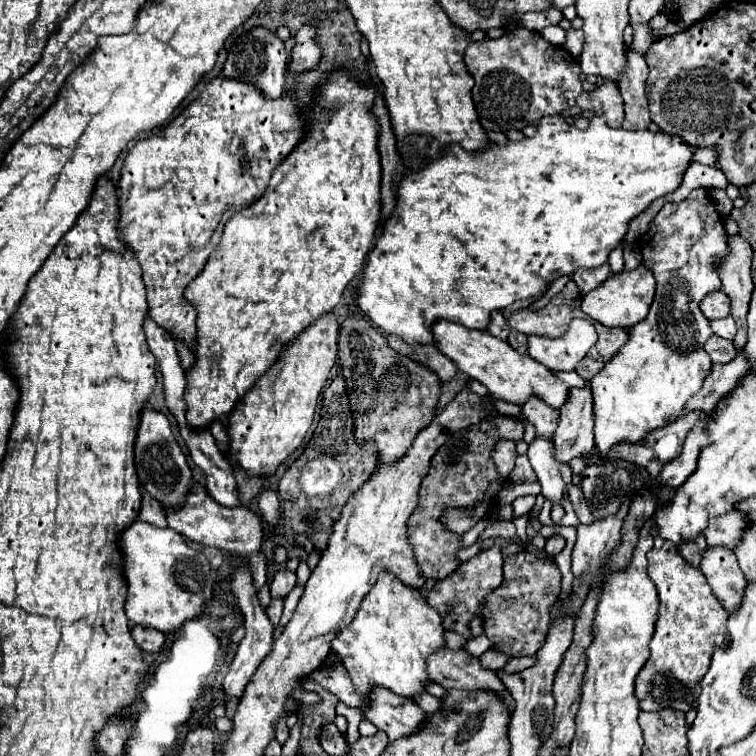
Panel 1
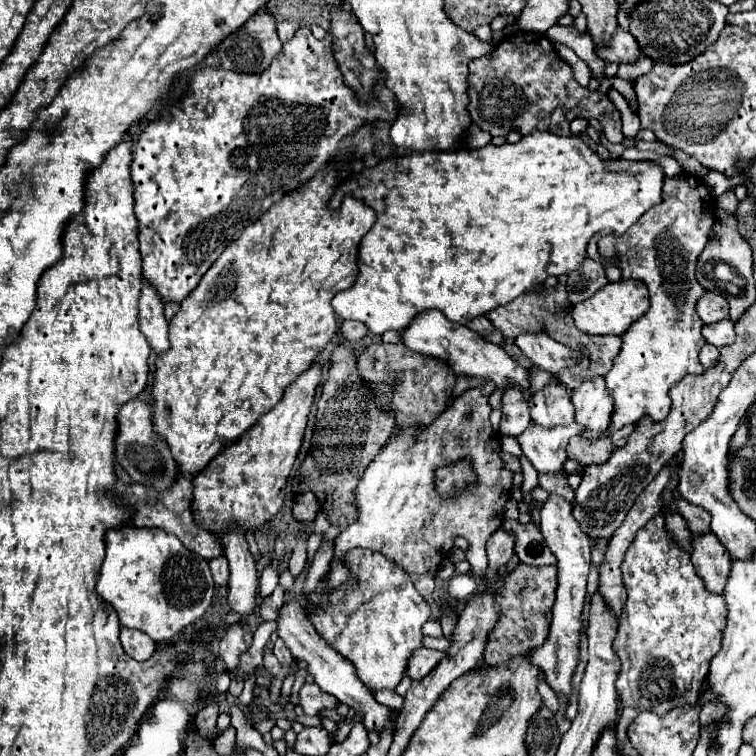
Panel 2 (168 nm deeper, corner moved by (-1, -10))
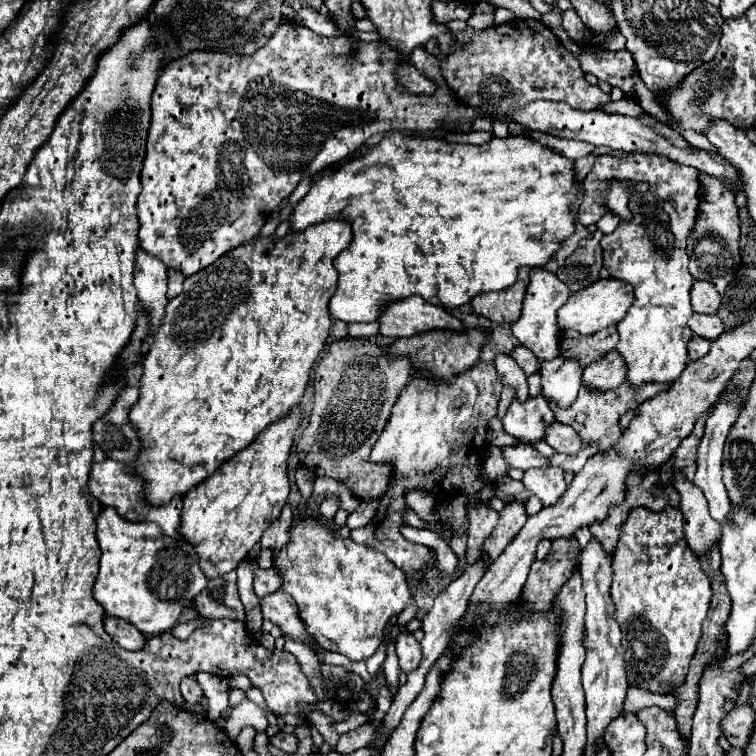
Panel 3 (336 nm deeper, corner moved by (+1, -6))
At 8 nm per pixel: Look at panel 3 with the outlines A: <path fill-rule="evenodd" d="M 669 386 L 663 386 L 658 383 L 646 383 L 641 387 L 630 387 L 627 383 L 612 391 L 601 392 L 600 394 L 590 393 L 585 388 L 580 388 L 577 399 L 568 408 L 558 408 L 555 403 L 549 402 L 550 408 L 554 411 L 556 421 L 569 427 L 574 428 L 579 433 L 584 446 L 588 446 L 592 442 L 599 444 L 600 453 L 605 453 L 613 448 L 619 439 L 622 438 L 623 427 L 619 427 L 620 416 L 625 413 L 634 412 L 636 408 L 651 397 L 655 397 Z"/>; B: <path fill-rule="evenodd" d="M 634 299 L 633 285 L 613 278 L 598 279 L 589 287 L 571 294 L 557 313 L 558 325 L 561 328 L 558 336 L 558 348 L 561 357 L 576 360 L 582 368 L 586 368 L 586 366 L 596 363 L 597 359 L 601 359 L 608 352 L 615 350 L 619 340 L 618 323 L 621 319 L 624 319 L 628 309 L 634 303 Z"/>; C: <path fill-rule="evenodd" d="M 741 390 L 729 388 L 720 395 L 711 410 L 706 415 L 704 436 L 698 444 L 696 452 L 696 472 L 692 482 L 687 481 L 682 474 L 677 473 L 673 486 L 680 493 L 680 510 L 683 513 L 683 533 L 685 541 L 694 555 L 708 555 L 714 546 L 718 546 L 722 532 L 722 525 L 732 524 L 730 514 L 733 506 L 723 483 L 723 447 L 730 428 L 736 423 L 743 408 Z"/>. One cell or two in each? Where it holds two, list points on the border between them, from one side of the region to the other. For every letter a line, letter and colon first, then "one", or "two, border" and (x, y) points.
A: one
B: two, border (616, 326), (606, 326), (589, 334), (581, 334), (571, 328), (561, 330)
C: two, border (690, 482), (703, 493), (709, 514), (721, 525)

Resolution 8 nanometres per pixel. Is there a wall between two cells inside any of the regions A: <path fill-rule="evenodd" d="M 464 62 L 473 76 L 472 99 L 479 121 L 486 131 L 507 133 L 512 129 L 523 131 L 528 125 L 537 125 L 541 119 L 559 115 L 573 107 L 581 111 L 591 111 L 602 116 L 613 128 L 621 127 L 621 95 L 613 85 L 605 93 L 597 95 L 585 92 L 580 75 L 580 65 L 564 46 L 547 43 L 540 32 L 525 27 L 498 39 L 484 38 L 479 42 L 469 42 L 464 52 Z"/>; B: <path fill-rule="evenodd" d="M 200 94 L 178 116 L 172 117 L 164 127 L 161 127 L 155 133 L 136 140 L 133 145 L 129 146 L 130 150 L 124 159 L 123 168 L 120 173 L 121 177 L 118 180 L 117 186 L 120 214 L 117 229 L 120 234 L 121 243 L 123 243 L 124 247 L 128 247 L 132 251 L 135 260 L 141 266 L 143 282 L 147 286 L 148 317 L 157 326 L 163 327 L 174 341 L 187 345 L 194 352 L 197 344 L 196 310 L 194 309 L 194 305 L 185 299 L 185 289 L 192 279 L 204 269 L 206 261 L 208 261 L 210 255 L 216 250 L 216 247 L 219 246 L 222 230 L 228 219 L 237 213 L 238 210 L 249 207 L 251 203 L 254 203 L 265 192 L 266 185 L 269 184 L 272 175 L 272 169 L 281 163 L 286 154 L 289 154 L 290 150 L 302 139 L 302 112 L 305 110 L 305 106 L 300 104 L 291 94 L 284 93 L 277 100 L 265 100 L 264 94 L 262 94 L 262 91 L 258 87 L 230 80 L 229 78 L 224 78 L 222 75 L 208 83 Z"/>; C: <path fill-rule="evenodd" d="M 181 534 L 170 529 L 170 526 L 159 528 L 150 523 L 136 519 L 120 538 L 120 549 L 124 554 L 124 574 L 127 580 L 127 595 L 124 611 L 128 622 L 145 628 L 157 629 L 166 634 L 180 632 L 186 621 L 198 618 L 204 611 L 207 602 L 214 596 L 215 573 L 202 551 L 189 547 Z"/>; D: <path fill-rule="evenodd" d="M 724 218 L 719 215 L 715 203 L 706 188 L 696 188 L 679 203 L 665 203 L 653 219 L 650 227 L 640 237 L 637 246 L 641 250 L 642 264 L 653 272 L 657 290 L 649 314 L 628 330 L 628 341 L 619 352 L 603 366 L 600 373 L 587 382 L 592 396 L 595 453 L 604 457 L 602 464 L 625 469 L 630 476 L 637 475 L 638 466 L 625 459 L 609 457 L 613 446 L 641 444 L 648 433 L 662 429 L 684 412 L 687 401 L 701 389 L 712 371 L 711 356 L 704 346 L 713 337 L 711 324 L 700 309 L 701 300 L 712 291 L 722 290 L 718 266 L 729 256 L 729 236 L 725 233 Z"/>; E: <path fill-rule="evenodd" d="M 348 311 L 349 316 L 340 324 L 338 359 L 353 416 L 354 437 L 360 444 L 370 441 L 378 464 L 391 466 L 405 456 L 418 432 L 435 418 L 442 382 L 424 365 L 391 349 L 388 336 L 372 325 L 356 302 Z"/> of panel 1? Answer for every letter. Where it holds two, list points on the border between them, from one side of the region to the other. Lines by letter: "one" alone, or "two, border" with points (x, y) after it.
A: one
B: one
C: one
D: one
E: one

